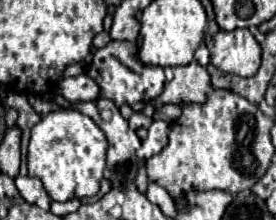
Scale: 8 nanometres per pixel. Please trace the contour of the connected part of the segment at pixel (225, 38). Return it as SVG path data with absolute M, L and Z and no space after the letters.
M236 28L232 32L220 30L214 36L210 64L226 74L254 76L260 68L260 54L260 44L248 28Z

